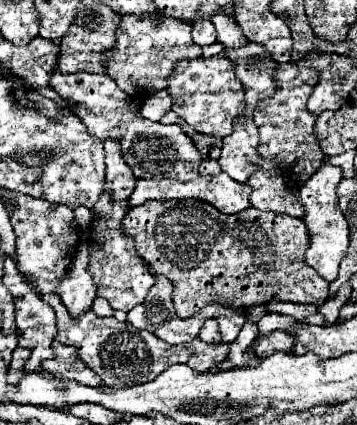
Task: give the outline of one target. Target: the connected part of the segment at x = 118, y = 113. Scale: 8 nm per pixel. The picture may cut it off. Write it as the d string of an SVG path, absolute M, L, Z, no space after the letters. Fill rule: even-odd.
M54 70L50 86L62 98L66 98L68 104L74 106L74 112L78 114L78 118L82 118L90 134L98 136L100 140L106 138L120 140L124 160L126 164L130 164L136 178L150 178L150 180L168 178L168 180L188 182L200 176L198 166L202 162L202 156L196 144L192 142L192 138L186 136L178 124L160 124L160 122L146 120L140 114L142 100L126 96L126 92L122 92L114 84L114 80L110 80L110 76L86 74L86 72L64 76ZM124 100L128 102L124 104Z

